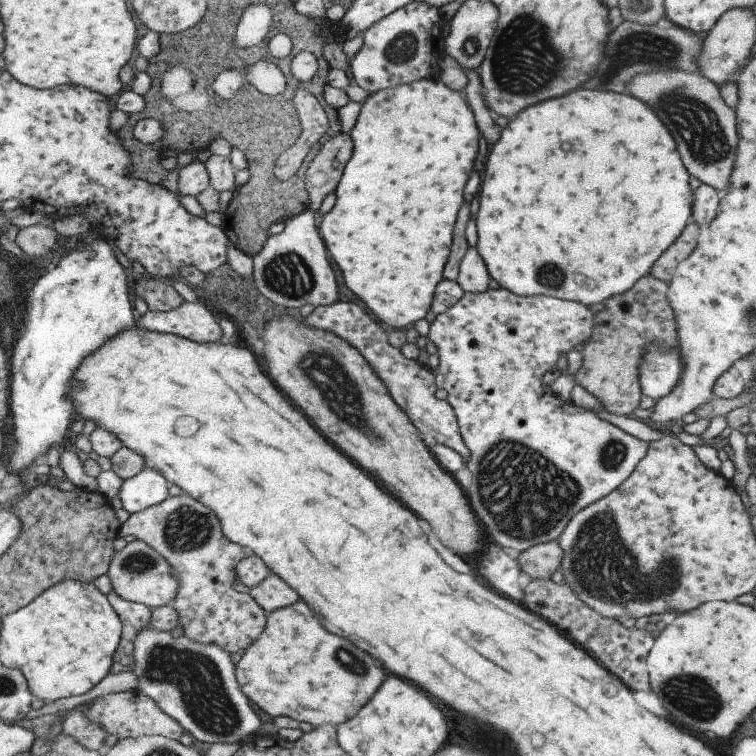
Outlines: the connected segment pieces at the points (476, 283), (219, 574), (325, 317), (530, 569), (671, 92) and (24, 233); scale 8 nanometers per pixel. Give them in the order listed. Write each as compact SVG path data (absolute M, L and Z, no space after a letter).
M469 247L467 256L461 262L459 278L456 282L465 293L483 294L483 292L489 290L491 278L487 266L485 266L485 260L481 258L477 247Z
M189 494L169 496L161 504L139 511L122 523L120 536L131 535L138 540L145 541L145 544L152 545L153 548L157 549L157 552L161 552L172 565L173 574L177 580L181 581L179 594L171 604L179 614L179 626L183 630L183 635L188 636L191 640L196 640L199 644L201 642L203 644L220 644L221 648L227 650L229 654L235 654L241 649L247 650L261 638L267 625L268 613L253 598L251 592L245 594L237 592L233 588L233 582L237 578L237 564L248 555L248 551L225 536L221 522L211 508L207 508L199 500L191 498Z
M339 301L331 306L318 306L302 321L309 328L333 332L333 334L341 336L343 340L348 340L349 344L355 346L369 361L369 364L376 369L376 373L381 380L384 380L385 386L392 393L396 403L401 405L406 413L409 413L413 424L421 429L421 434L425 434L425 436L429 434L437 443L456 450L465 458L466 463L469 462L471 452L463 440L456 409L449 404L448 399L440 400L435 396L438 388L435 370L430 369L426 364L422 365L417 360L405 358L399 348L391 346L389 336L383 330L383 326L379 322L375 322L367 310L363 310L355 302Z
M559 541L546 542L528 548L516 554L524 576L529 579L548 579L557 570L561 570L561 562L565 552Z
M661 69L635 76L629 82L627 93L657 108L657 116L669 122L669 132L677 136L677 148L681 148L680 156L688 171L722 194L735 160L737 131L734 109L721 100L717 87L700 74Z
M37 224L21 229L16 242L27 255L47 259L59 240L59 234L53 226Z

